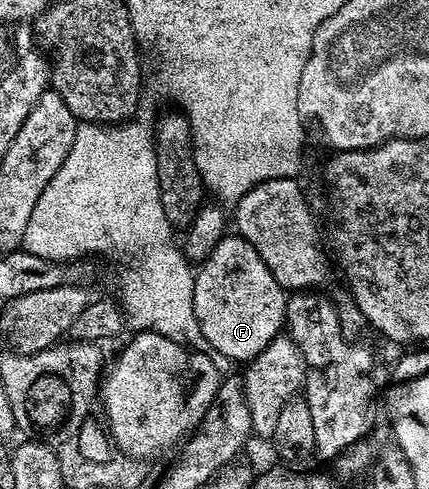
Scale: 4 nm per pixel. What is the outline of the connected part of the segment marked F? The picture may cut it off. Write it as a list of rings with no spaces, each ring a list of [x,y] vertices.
[[[226,234],[196,269],[193,281],[201,337],[211,342],[218,357],[251,362],[282,331],[286,289],[271,274],[257,247],[240,234]]]

